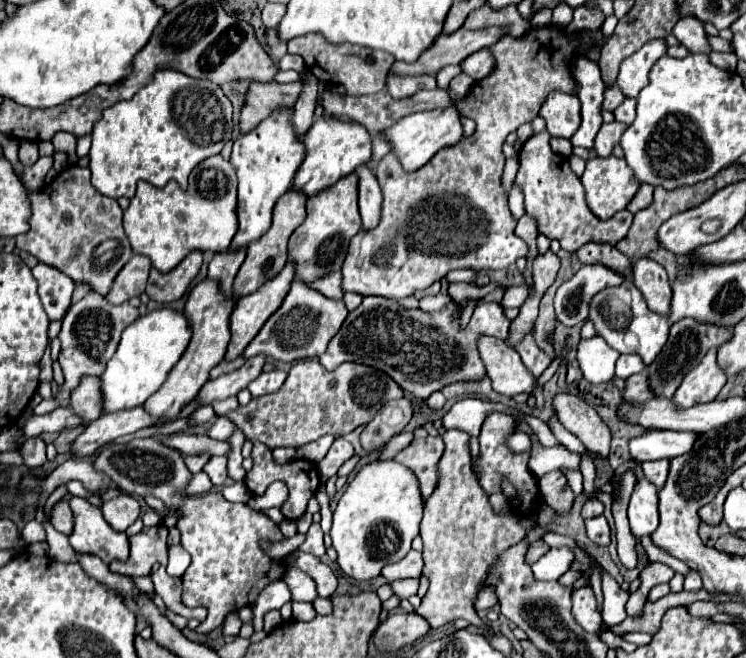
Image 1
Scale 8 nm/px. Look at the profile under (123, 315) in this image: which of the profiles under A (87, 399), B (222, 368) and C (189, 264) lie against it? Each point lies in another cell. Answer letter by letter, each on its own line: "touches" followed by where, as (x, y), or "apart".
A: touches (77, 385)
B: apart
C: apart

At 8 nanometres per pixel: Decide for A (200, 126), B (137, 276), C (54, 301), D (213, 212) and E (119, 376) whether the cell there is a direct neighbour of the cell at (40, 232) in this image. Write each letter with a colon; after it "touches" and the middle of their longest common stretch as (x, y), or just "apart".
A: touches (96, 188)
B: touches (116, 275)
C: touches (59, 269)
D: touches (121, 220)
E: apart

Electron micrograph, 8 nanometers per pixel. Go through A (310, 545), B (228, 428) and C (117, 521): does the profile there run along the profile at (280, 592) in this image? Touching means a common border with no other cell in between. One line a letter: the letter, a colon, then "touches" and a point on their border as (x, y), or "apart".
A: apart
B: apart
C: apart

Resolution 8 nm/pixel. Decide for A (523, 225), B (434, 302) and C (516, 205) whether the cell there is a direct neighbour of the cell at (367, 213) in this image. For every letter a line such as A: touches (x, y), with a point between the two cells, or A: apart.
A: apart
B: apart
C: apart

